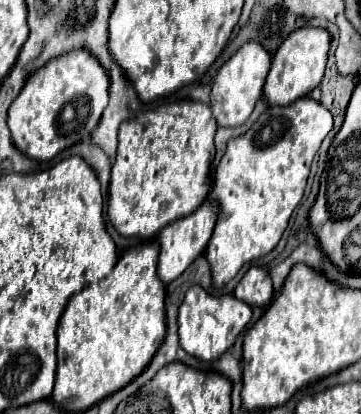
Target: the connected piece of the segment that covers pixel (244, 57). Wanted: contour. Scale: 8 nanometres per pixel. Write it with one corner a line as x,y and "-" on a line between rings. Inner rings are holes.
247,42
221,66
211,86
211,110
217,126
245,124
245,120
251,116
255,108
255,102
261,98
263,84
269,74
269,64
271,64
269,52
257,42

